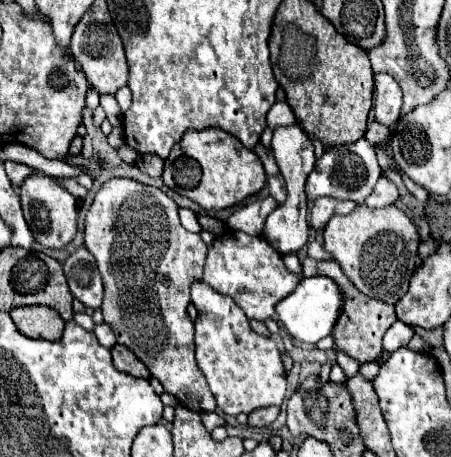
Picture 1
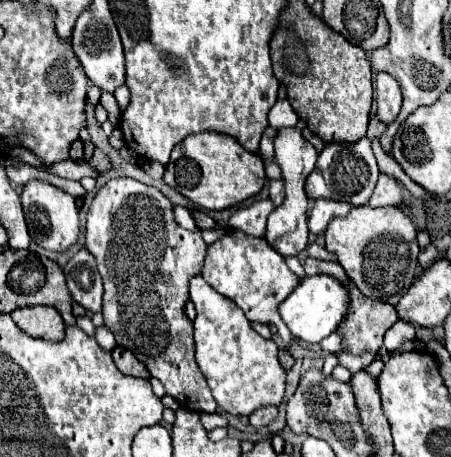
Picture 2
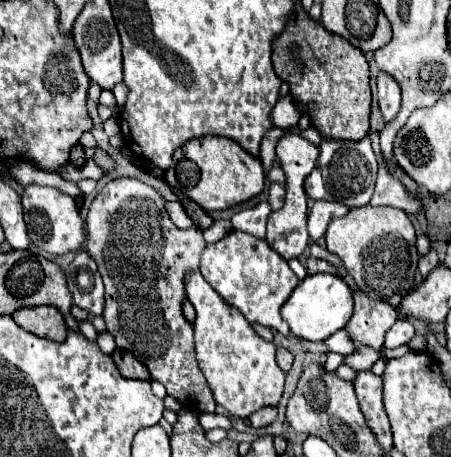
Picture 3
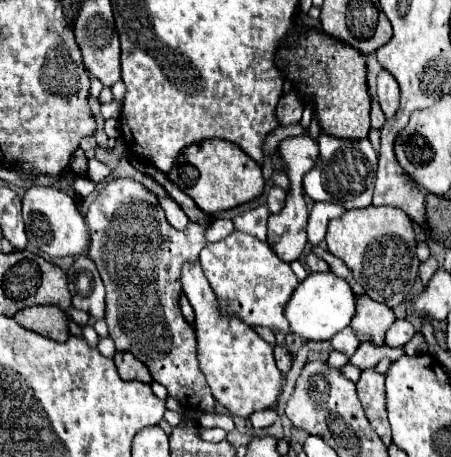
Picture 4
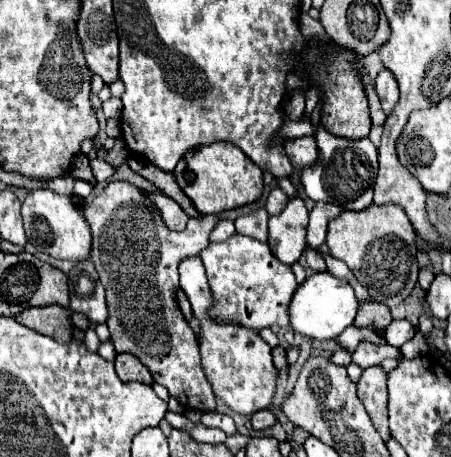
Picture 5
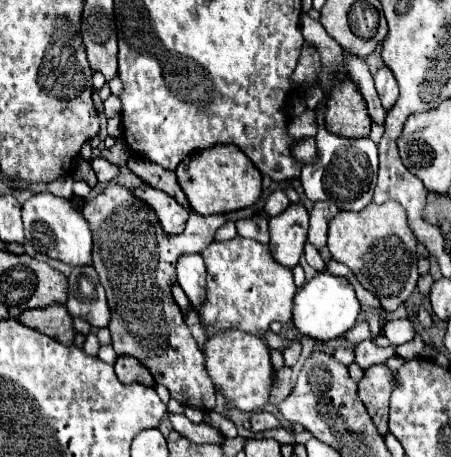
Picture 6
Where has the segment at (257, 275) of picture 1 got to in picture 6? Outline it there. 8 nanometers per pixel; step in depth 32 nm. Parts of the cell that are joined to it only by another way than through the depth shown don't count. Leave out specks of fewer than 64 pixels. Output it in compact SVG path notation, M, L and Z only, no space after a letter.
M236 236L226 242L212 242L200 252L206 264L208 302L200 310L202 326L208 328L240 328L262 336L272 322L288 324L292 318L292 298L296 284L292 270L272 260L266 244L252 238Z

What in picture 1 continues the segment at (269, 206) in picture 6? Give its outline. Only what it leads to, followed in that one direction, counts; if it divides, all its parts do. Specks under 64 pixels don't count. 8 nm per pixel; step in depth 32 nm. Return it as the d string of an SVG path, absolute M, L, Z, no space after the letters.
M282 174L276 176L268 176L268 188L270 188L270 196L282 204L286 200L286 180Z

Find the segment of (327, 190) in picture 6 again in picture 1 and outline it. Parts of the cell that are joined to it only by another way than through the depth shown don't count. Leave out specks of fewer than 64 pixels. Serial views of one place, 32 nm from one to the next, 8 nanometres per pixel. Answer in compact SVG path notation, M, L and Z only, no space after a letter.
M366 138L350 144L350 146L334 146L326 148L324 156L316 162L312 174L306 180L306 198L314 202L322 196L334 196L340 200L356 200L358 204L364 202L368 192L372 192L376 180L380 178L382 168L378 166L376 152L368 144Z

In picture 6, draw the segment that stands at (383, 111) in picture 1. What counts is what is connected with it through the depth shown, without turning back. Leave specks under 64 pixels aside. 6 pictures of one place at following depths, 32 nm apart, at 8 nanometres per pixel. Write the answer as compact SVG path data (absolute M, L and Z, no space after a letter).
M382 66L376 72L374 82L376 82L376 92L378 92L380 100L382 100L382 106L388 112L396 104L396 100L398 100L398 84L396 84L396 78L392 76L390 68Z

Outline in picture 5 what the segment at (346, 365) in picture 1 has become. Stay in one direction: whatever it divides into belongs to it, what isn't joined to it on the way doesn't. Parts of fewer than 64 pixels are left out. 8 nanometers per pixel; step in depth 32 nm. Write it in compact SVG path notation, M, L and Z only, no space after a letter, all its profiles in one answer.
M360 342L360 346L356 348L356 352L352 354L352 362L358 364L362 370L370 368L370 366L378 366L384 358L400 358L400 350L394 346L378 346L372 342Z

